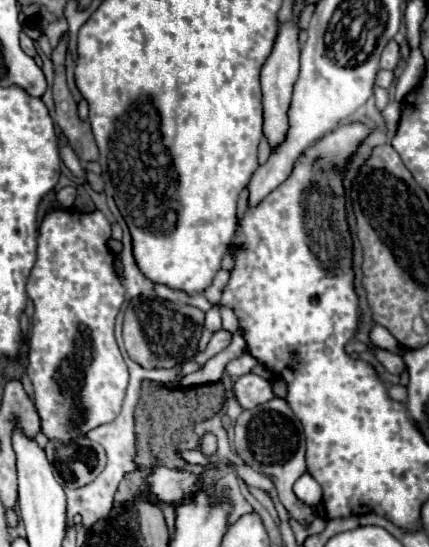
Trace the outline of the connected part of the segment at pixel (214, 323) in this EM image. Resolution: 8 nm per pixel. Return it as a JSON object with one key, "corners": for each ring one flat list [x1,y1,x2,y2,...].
{"corners":[[216,303,216,305,212,305,210,307,210,311,206,313,206,321,204,321,204,327,208,329,208,331,218,331,218,329,222,329,222,319,220,319,220,305]]}

